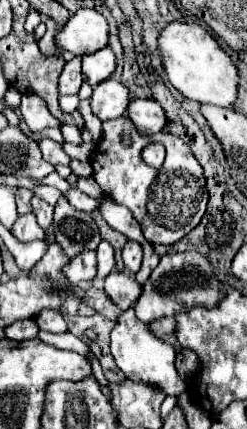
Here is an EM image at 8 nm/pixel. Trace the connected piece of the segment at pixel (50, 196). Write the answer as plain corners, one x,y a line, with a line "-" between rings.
38,187
38,189
34,191
34,195
46,199
50,205
56,205
56,201
58,201
58,197
60,197
62,193
60,193
58,189
54,189
54,187

